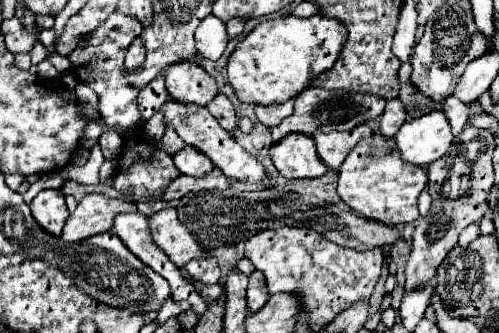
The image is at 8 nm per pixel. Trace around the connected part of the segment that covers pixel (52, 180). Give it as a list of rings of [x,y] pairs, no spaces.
[[[55,172],[55,175],[46,174],[46,176],[42,176],[36,182],[32,183],[27,192],[23,194],[25,203],[30,204],[35,196],[42,190],[59,189],[63,185],[64,181],[62,180],[59,172]]]

